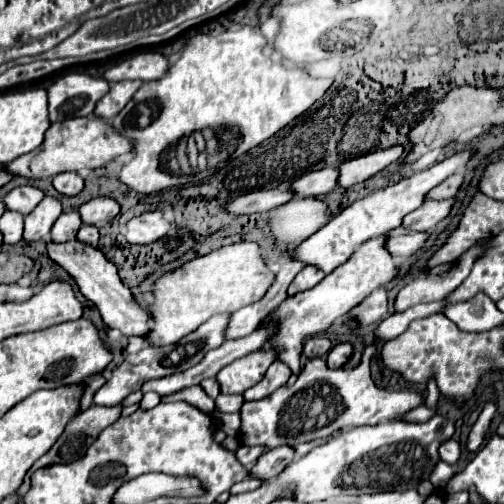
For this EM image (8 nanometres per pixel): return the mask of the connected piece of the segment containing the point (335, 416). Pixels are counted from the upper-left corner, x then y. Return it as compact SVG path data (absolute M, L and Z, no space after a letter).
M373 342L364 350L362 361L352 369L328 369L324 359L310 359L294 385L282 385L276 389L276 393L258 401L246 401L242 405L242 427L238 431L238 441L248 447L264 445L264 449L270 451L280 445L326 439L358 425L376 425L418 407L422 403L418 393L394 393L374 385L370 377L370 361L377 352L378 344Z

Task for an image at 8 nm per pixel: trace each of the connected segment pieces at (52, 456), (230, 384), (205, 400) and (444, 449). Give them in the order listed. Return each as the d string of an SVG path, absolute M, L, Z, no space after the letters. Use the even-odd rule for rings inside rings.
M90 405L86 411L82 411L78 417L74 417L68 423L66 431L60 435L60 439L52 445L52 449L32 465L32 469L24 477L24 483L20 485L20 489L14 495L22 497L30 489L28 481L36 469L48 467L54 463L70 463L70 461L80 459L86 453L88 445L92 445L92 441L96 441L98 433L104 431L108 425L112 425L120 417L120 411L122 411L120 405L114 405L114 407Z
M260 349L260 353L252 353L248 357L240 357L240 361L232 361L216 375L220 383L220 391L224 395L244 393L264 377L266 369L274 359L276 353L272 349Z
M194 385L194 387L188 387L188 389L182 389L182 391L176 391L168 397L162 397L164 401L186 401L194 407L200 407L200 411L206 411L210 413L214 409L214 401L204 393L204 389L200 385Z
M449 439L440 446L440 459L454 465L461 455L461 445L454 439Z

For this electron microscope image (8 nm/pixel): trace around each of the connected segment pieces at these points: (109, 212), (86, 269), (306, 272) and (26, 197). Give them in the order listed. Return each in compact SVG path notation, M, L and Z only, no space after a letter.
M96 197L78 209L84 225L100 225L112 221L120 213L120 205L108 197Z
M48 241L48 257L76 279L84 297L98 307L102 321L110 329L120 329L128 337L144 337L148 333L148 313L134 301L130 289L122 285L116 265L108 261L96 247L80 243L80 241L68 241L68 243Z
M310 265L304 267L304 269L298 273L298 277L294 279L294 283L288 287L288 295L294 295L294 293L304 291L304 289L308 289L308 287L314 287L322 277L324 277L324 273L322 273L320 269L310 267Z
M24 185L24 187L12 189L4 197L4 205L6 205L8 211L18 211L22 215L28 215L42 199L44 199L44 193L40 189L30 187L30 185Z

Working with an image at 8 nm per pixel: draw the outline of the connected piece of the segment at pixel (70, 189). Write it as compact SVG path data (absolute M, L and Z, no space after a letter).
M60 173L54 177L54 187L58 193L62 195L68 195L68 197L74 197L82 191L84 187L84 181L78 173Z

